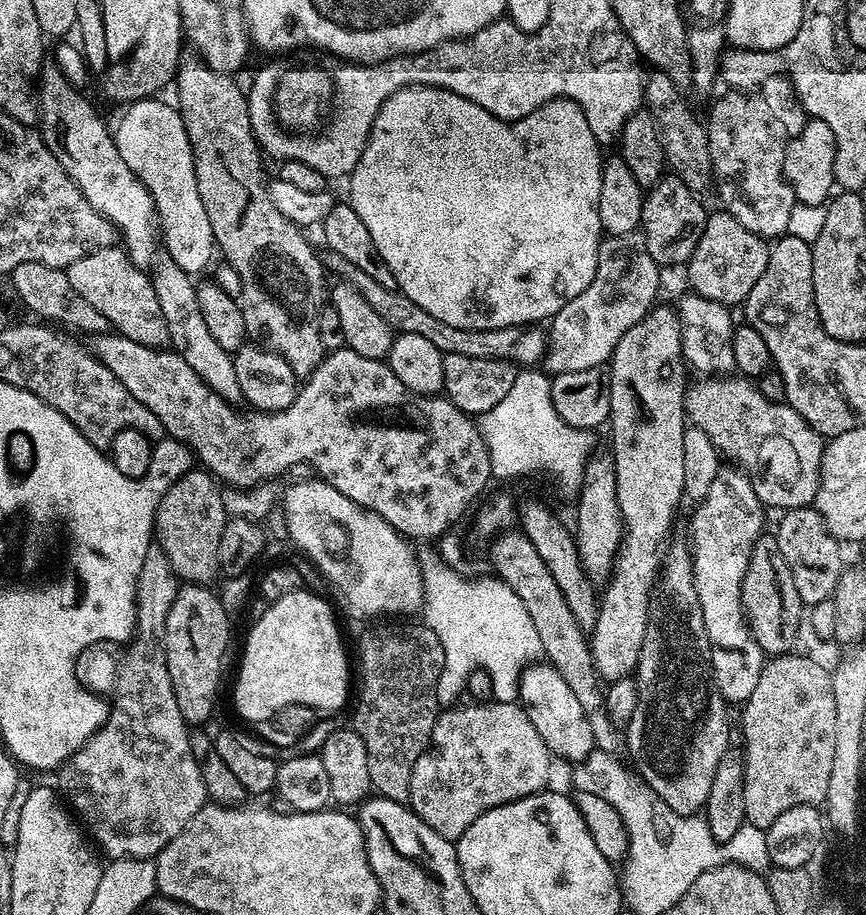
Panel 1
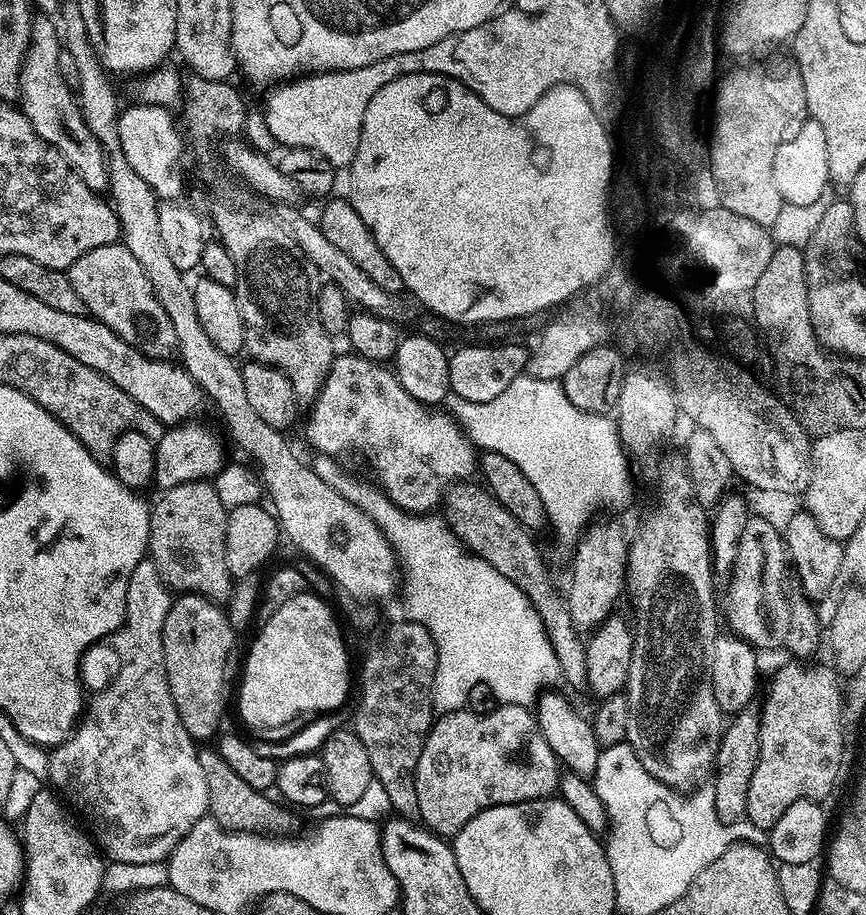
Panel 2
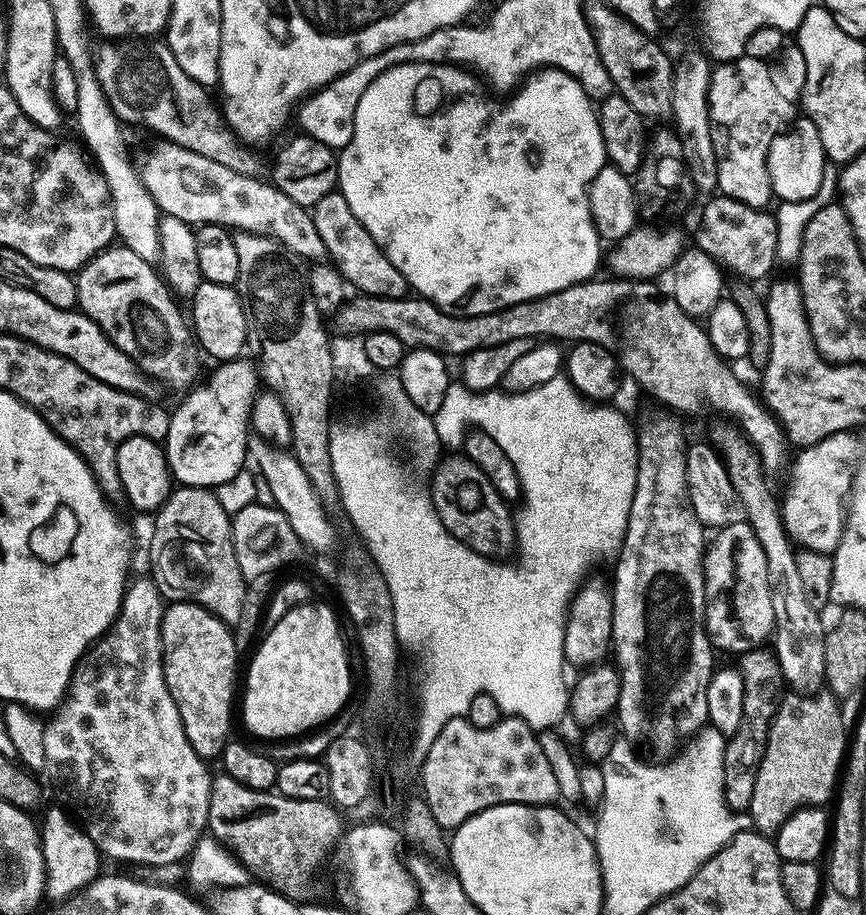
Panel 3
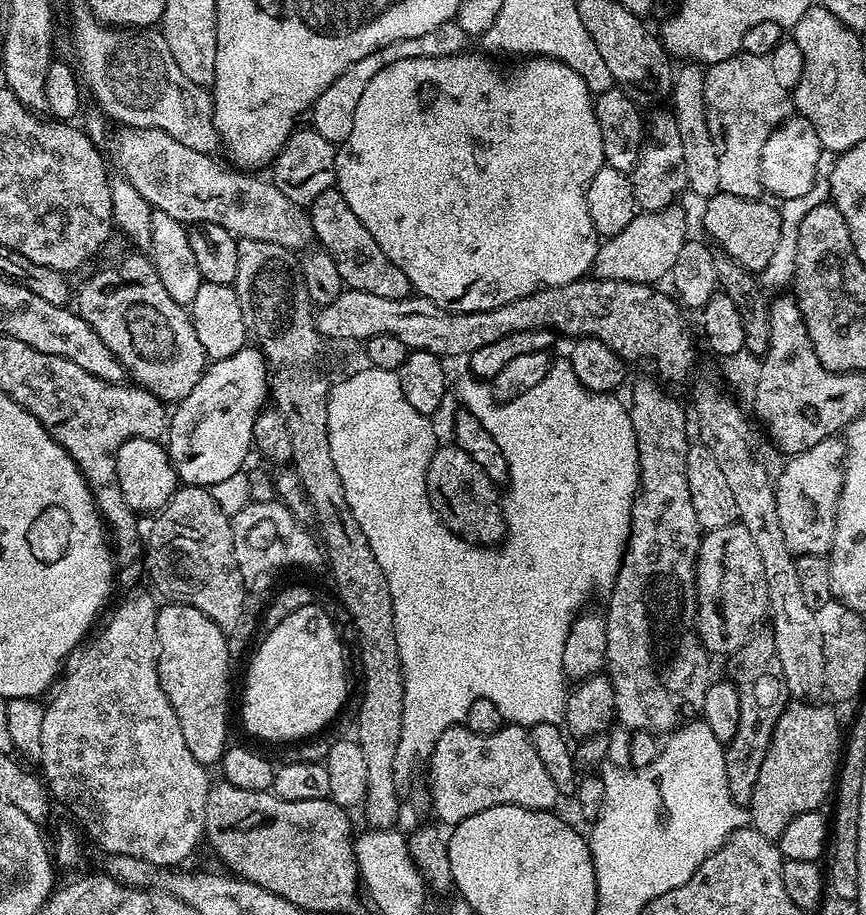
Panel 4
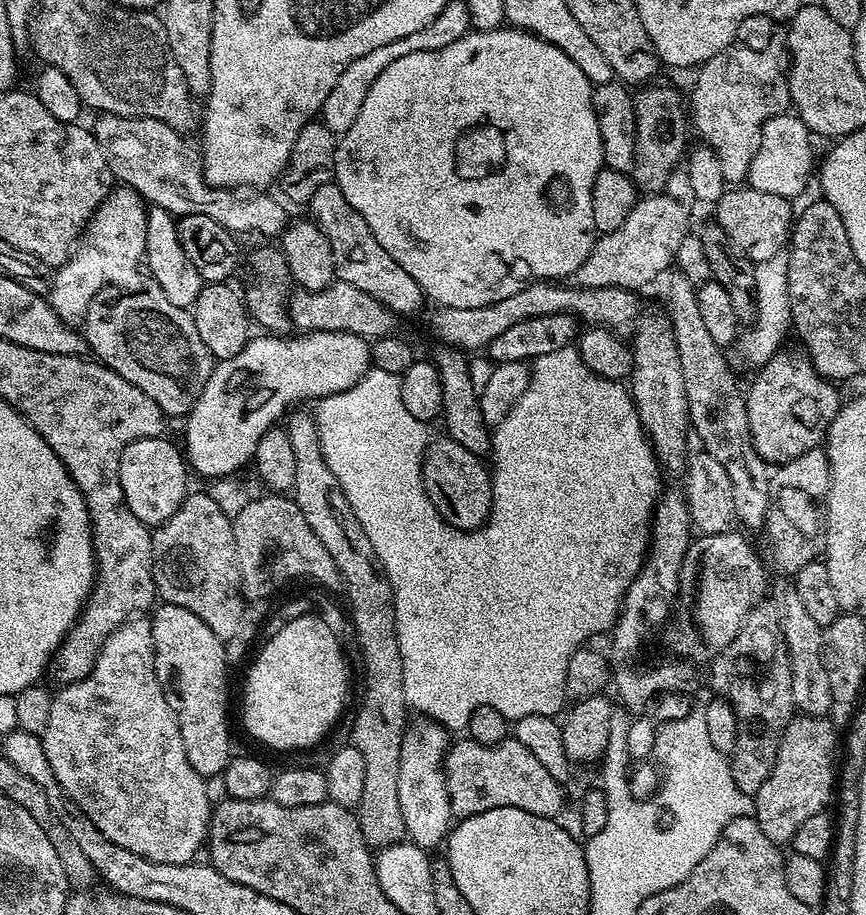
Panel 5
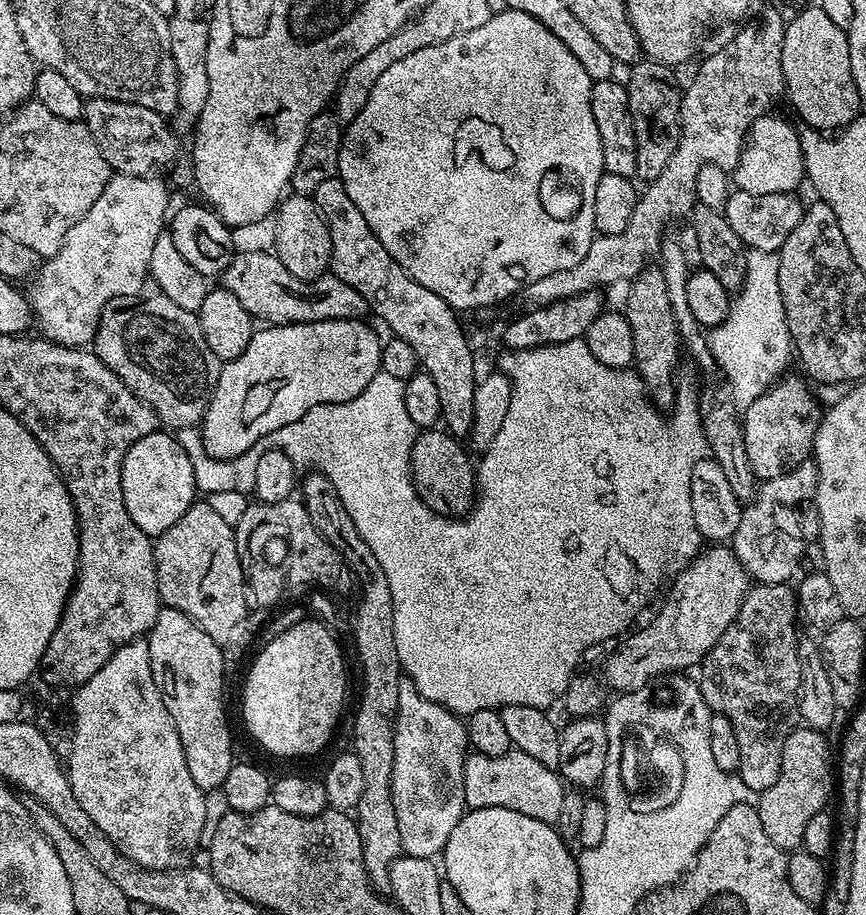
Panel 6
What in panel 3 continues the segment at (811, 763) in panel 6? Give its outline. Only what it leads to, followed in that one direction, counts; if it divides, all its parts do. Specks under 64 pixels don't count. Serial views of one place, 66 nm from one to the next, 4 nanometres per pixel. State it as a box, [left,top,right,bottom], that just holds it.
[747,690,846,838]

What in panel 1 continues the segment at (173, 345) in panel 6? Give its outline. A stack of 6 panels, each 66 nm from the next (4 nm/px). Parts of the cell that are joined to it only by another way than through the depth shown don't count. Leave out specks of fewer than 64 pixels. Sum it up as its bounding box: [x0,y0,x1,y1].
[67,246,168,348]

